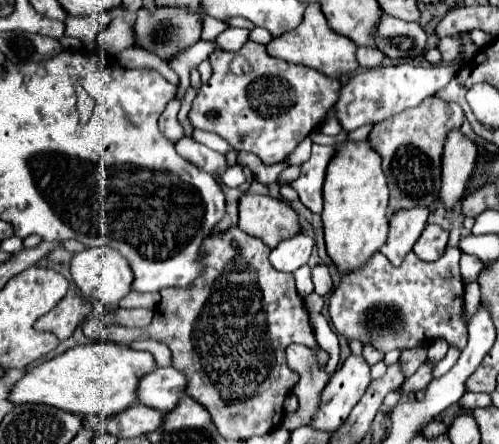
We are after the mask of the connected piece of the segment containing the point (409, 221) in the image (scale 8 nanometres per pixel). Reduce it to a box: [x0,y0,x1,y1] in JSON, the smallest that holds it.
[381,207,429,267]

